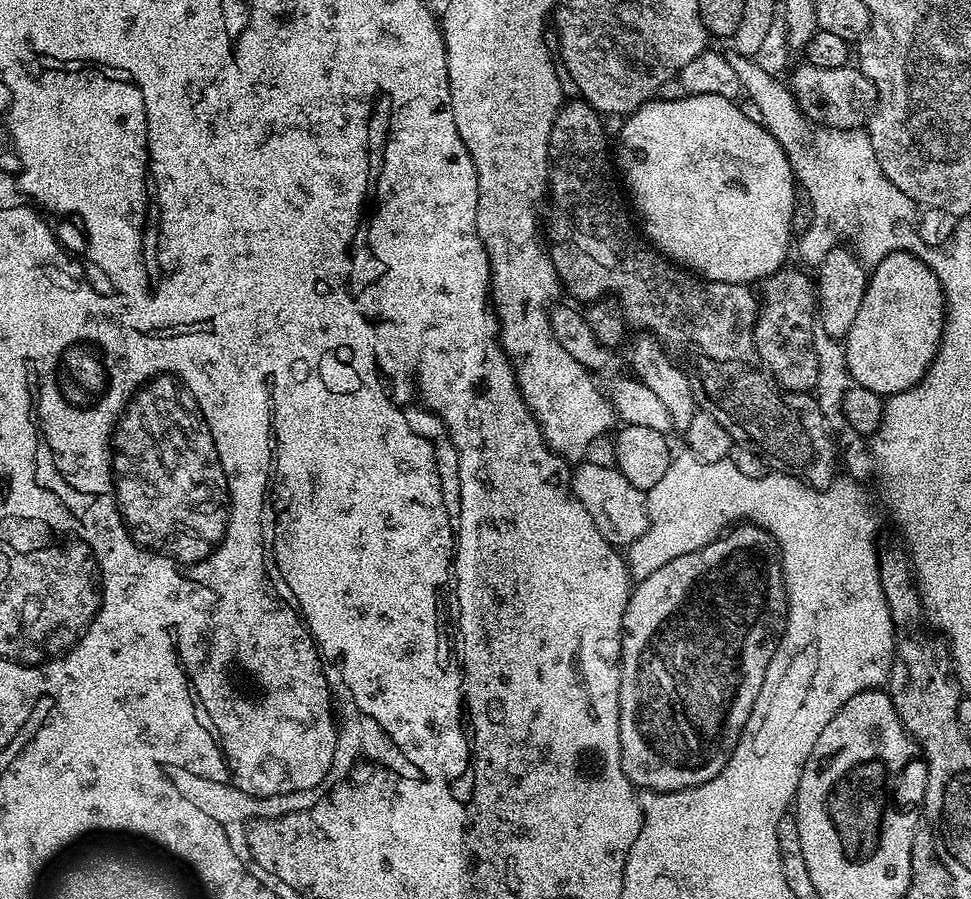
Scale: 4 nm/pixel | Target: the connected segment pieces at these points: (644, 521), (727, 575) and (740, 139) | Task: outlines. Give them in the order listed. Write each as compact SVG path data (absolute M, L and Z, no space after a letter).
M577 463L572 472L571 485L572 495L578 502L582 502L582 506L586 506L586 514L594 518L594 526L598 526L602 538L606 538L614 546L633 544L648 529L648 502L645 493L630 486L619 468Z
M741 522L729 527L706 546L666 562L666 566L654 570L650 578L639 581L631 589L622 618L624 631L620 634L620 745L622 770L626 770L626 778L633 786L649 792L686 790L710 782L710 778L724 769L746 726L746 718L750 718L750 710L754 710L754 702L758 702L758 690L762 690L766 666L770 666L770 658L774 658L774 650L787 621L788 595L784 589L784 573L780 570L776 542L765 528L759 528L757 524Z
M680 94L680 97L678 97L677 100L664 99L665 98L657 98L654 100L649 100L648 103L643 104L643 106L641 106L637 112L631 113L631 115L629 115L627 119L621 123L625 124L620 128L620 144L625 148L625 152L620 156L620 164L618 160L618 168L619 171L620 168L622 171L624 171L624 180L626 183L628 183L628 192L630 195L632 195L633 202L636 203L636 212L638 215L640 215L641 225L639 224L639 227L642 229L642 232L642 227L644 227L645 233L643 232L643 235L647 237L647 239L650 241L651 247L655 249L655 251L663 254L665 257L667 257L667 259L679 265L679 267L695 274L697 277L703 278L705 281L717 280L723 284L746 284L752 286L755 285L755 280L757 280L757 282L763 282L767 280L768 277L776 273L779 268L785 267L787 260L784 259L786 259L788 256L788 243L790 243L792 239L794 240L794 233L792 231L792 215L794 214L794 206L796 205L796 201L798 199L798 184L794 179L792 163L788 161L788 153L785 152L782 145L780 145L779 142L773 138L773 136L768 132L767 128L760 123L759 119L753 118L751 115L748 117L747 114L739 108L739 103L737 103L736 100L722 98L718 94L698 94L697 96L693 96L691 94Z

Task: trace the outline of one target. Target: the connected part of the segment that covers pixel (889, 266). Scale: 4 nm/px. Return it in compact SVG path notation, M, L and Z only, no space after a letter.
M895 252L883 256L871 269L868 289L862 294L862 306L843 341L848 375L855 383L885 398L914 387L932 367L932 359L940 348L940 335L944 332L944 291L938 278L919 256L911 252Z

